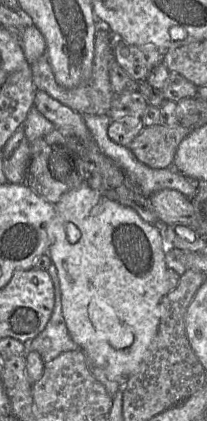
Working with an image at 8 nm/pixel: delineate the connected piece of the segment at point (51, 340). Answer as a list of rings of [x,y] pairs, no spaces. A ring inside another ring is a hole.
[[[53,262],[47,269],[54,285],[55,304],[51,317],[44,330],[26,345],[26,352],[30,350],[41,354],[44,363],[47,363],[63,352],[78,349],[72,340],[65,319],[62,314],[60,283],[57,269]]]

